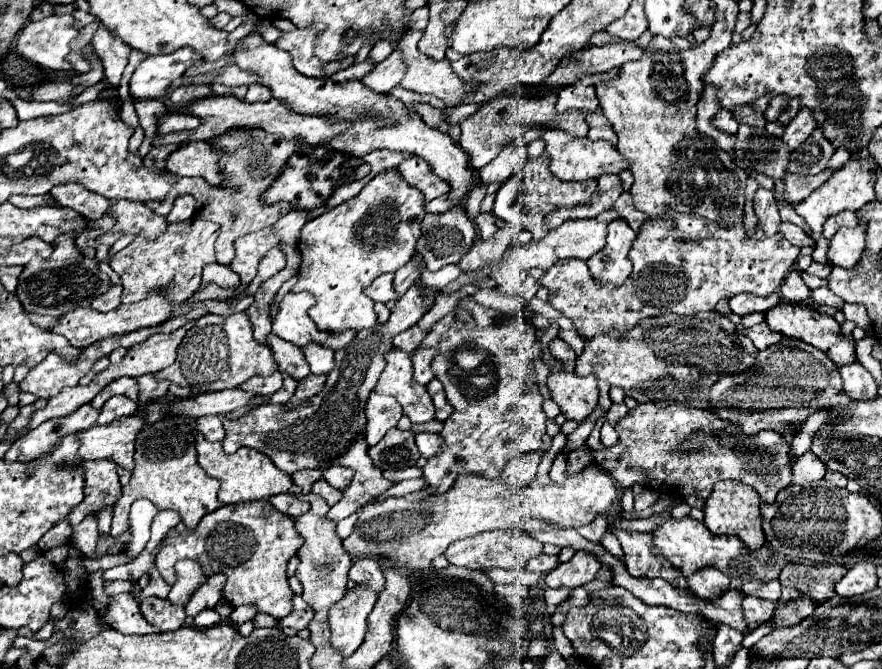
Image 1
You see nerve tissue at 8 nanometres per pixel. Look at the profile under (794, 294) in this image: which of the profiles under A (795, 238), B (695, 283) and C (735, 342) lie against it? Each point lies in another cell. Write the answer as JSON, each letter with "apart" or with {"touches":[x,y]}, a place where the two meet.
{"A":"apart","B":{"touches":[783,279]},"C":"apart"}

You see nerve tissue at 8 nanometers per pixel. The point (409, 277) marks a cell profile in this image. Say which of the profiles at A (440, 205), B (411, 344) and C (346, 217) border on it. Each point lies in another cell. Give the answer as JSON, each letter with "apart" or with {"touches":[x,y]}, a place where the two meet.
{"A":"apart","B":"apart","C":{"touches":[402,265]}}

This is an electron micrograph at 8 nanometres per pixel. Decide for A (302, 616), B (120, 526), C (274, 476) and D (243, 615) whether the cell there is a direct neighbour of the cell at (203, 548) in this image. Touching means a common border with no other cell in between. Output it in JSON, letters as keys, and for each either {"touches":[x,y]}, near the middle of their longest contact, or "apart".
{"A":{"touches":[291,610]},"B":{"touches":[202,517]},"C":{"touches":[245,501]},"D":{"touches":[249,603]}}

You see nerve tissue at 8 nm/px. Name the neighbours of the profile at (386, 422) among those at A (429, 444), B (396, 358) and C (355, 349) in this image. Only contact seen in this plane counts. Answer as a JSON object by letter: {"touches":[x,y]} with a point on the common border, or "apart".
{"A":"apart","B":{"touches":[393,397]},"C":{"touches":[365,412]}}

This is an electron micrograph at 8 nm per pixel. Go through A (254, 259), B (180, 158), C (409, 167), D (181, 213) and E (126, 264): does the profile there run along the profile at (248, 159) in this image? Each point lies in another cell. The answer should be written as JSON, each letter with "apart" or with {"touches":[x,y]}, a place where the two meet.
{"A":{"touches":[244,235]},"B":{"touches":[218,168]},"C":"apart","D":{"touches":[180,195]},"E":{"touches":[215,242]}}

